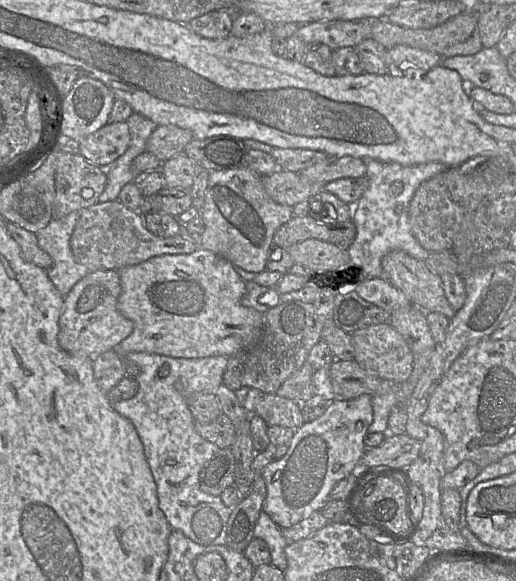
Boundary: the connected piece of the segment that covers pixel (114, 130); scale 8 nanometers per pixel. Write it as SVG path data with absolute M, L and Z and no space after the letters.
M109 122L78 141L77 152L88 162L107 168L126 152L129 138L127 122Z

